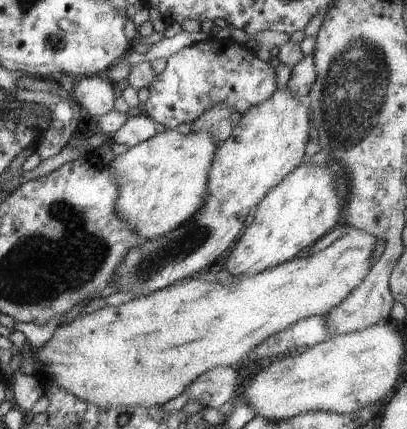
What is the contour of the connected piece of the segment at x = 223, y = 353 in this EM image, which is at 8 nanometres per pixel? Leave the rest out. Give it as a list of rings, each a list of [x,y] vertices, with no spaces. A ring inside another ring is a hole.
[[[347,225],[347,231],[347,234],[323,251],[315,252],[315,254],[307,252],[297,255],[291,260],[275,265],[272,269],[264,270],[250,277],[238,275],[235,277],[237,282],[232,285],[209,282],[205,280],[205,277],[201,274],[198,278],[185,279],[173,283],[157,292],[145,295],[144,297],[137,297],[137,300],[132,299],[118,306],[105,305],[102,309],[97,309],[90,313],[82,312],[72,320],[59,325],[55,329],[52,338],[44,344],[44,347],[41,347],[37,352],[35,352],[33,348],[31,349],[31,356],[36,362],[36,376],[41,380],[49,380],[49,378],[51,378],[53,381],[56,381],[59,388],[65,389],[69,394],[79,397],[82,401],[92,404],[98,409],[111,410],[117,407],[117,404],[125,404],[125,406],[121,406],[124,409],[131,407],[131,386],[133,386],[133,407],[162,407],[165,402],[169,402],[169,400],[184,392],[189,384],[204,372],[210,371],[215,367],[234,368],[239,360],[249,354],[260,342],[267,340],[271,335],[279,331],[282,332],[283,329],[288,329],[301,319],[312,317],[313,315],[321,315],[323,317],[334,306],[343,302],[343,300],[357,288],[357,285],[362,282],[365,276],[367,276],[367,273],[372,267],[375,255],[381,248],[381,244],[377,244],[376,236],[357,230],[349,225]]]

